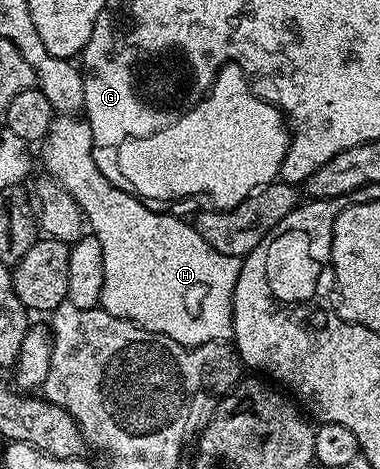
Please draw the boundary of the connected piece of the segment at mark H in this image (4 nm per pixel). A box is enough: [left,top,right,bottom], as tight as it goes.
[41,114,242,345]

